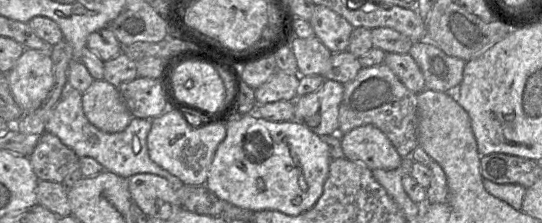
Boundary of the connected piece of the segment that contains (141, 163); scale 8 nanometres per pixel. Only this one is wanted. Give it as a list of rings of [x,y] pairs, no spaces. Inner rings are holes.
[[[71,89],[62,97],[48,120],[45,131],[57,136],[61,142],[80,157],[91,157],[98,161],[105,171],[129,179],[135,174],[154,174],[168,180],[175,187],[184,185],[177,177],[151,160],[147,149],[147,137],[152,119],[133,117],[130,124],[121,132],[107,133],[89,122],[82,107],[82,93]]]

